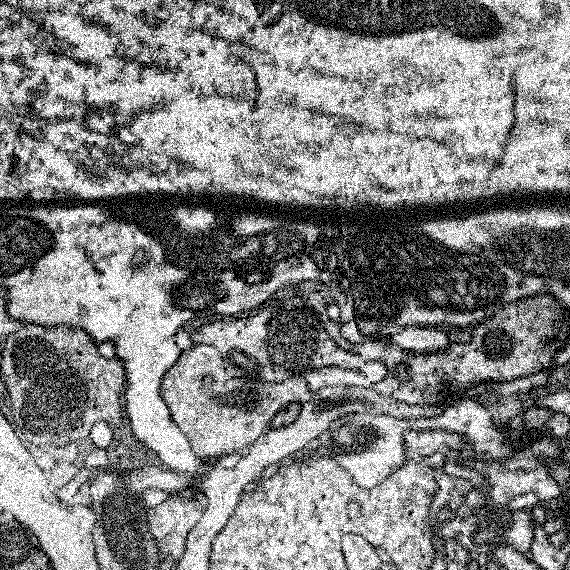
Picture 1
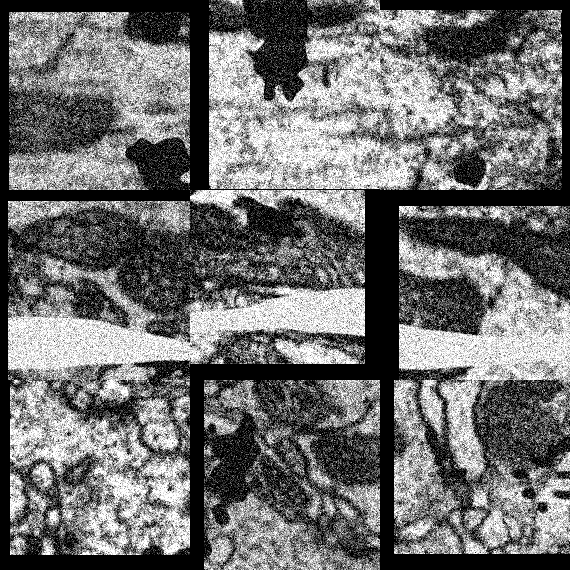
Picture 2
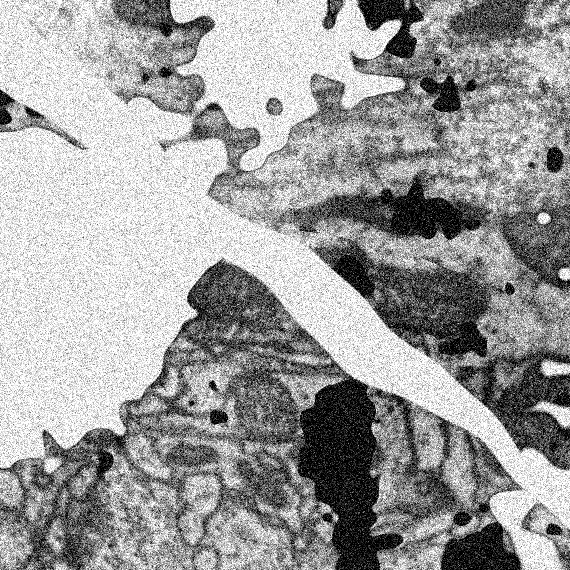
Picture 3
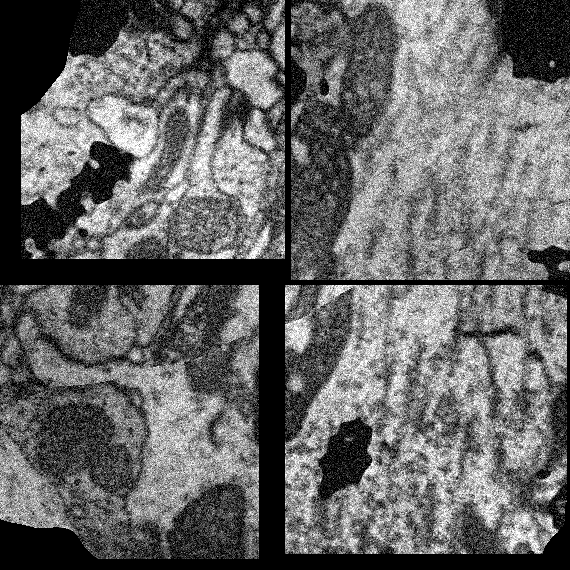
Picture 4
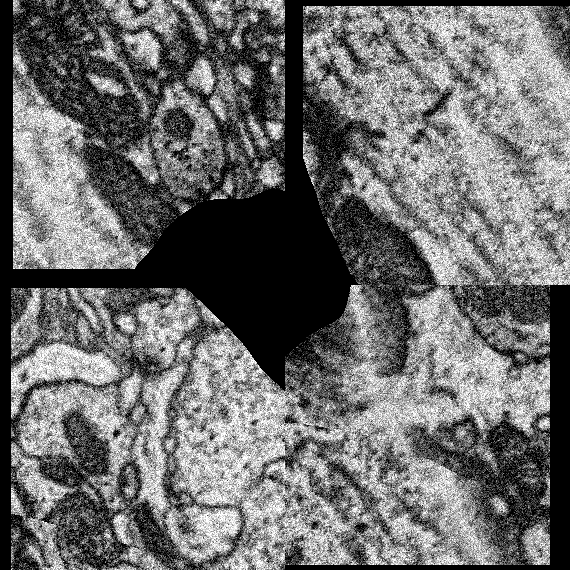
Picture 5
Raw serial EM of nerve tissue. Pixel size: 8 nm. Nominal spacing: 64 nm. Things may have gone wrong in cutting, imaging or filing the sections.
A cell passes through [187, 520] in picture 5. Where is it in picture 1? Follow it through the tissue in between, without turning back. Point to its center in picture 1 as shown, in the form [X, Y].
[385, 437]

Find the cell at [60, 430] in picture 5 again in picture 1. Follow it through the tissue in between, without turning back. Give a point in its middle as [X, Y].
[215, 430]

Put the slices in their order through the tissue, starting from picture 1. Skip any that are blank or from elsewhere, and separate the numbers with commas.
1, 5, 4, 3, 2

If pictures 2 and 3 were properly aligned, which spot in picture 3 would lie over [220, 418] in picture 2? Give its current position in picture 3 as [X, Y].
[203, 438]

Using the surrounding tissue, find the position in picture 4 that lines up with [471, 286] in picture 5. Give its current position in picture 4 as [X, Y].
[116, 485]

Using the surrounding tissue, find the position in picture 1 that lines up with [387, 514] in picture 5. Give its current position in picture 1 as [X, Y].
[123, 166]

